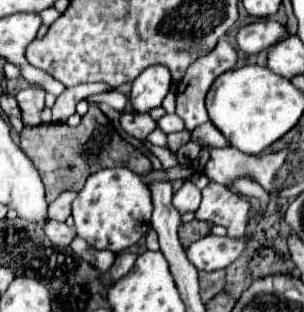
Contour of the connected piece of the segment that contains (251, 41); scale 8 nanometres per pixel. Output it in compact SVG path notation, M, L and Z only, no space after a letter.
M263 20L241 28L237 34L237 44L243 52L255 54L277 44L285 36L287 36L287 26L273 20Z

